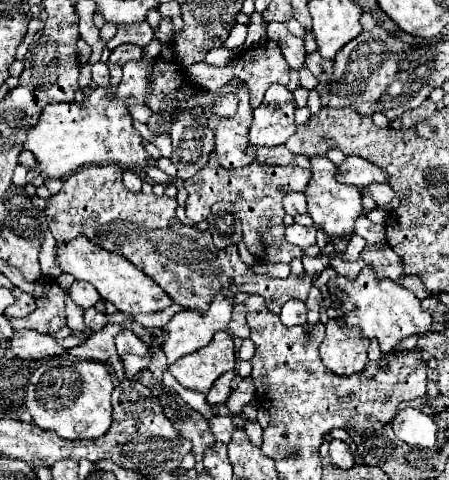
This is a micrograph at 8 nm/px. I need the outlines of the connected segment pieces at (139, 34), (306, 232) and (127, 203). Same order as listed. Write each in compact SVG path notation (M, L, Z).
M138 22L138 24L120 24L118 32L114 38L106 42L108 50L118 48L120 44L138 44L138 46L148 46L150 40L154 38L154 30L150 28L148 22Z
M290 224L290 226L286 226L284 238L286 238L286 242L290 242L290 244L294 244L294 246L306 248L306 246L310 246L310 244L316 244L316 226Z
M106 164L84 166L66 178L62 190L46 200L44 212L58 244L82 234L100 248L122 254L136 268L158 282L172 302L184 306L186 310L206 312L218 292L262 294L268 310L274 314L278 314L290 298L306 300L312 286L310 276L298 278L290 274L286 280L256 276L240 260L236 246L218 250L214 248L208 232L182 224L174 214L176 206L176 198L126 192L126 188L122 188L122 168Z

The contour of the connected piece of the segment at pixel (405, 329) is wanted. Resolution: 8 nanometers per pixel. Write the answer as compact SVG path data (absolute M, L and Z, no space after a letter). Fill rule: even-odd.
M366 266L360 270L356 280L348 280L344 276L336 276L332 280L328 280L328 288L330 290L338 290L342 296L336 296L336 302L332 302L332 308L336 308L340 312L340 316L352 324L362 328L362 334L366 338L376 338L380 342L380 350L382 352L390 352L400 340L408 338L410 334L424 334L430 330L430 312L424 312L420 308L420 300L414 296L414 292L402 288L400 284L392 282L390 278L378 278L376 270L372 266ZM344 298L354 302L354 310L348 314L342 314L342 306L344 306Z

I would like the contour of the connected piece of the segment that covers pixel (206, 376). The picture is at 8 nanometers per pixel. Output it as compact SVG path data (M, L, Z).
M218 332L206 348L178 358L168 370L184 388L206 394L216 378L234 370L234 364L234 340L228 332Z

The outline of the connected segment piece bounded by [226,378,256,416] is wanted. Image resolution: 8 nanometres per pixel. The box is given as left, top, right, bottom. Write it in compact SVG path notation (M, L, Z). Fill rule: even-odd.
M244 378L244 380L240 382L240 386L238 386L236 390L232 390L230 398L226 400L226 406L228 406L230 414L232 414L232 416L242 414L242 412L244 412L244 406L246 406L250 400L254 399L255 392L252 378Z

